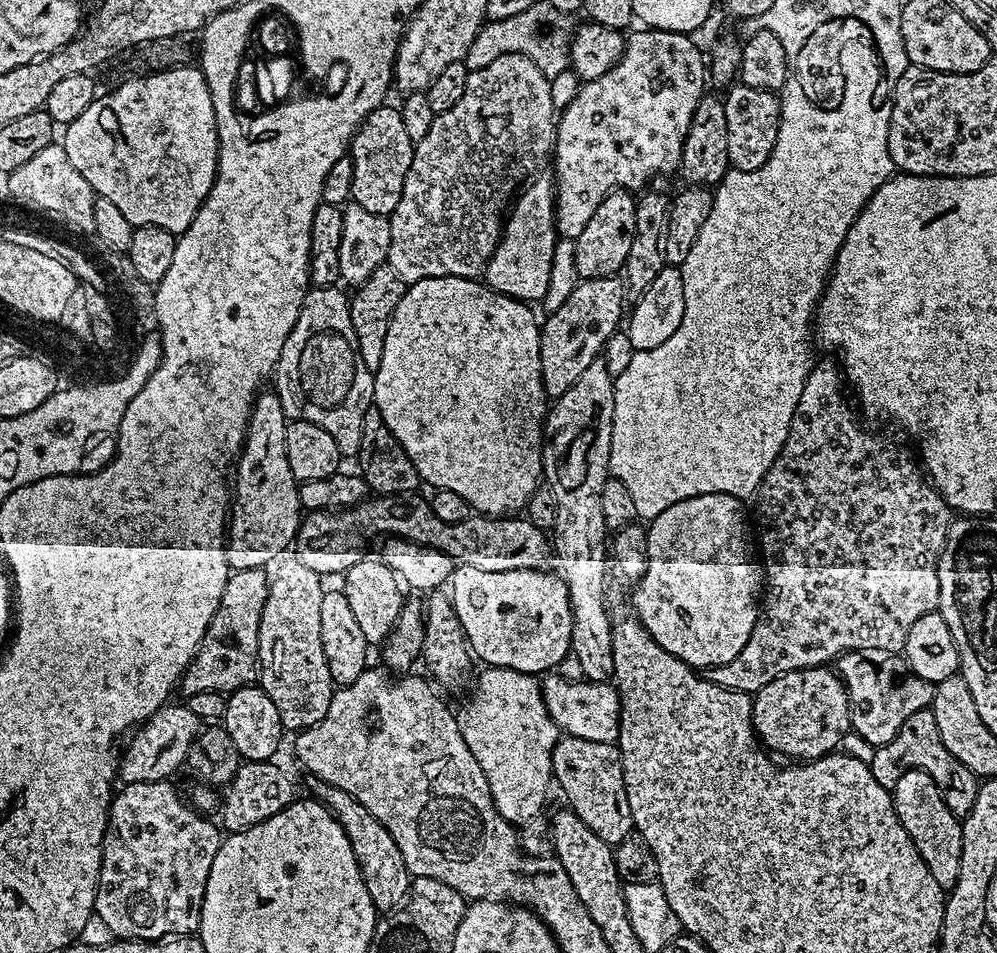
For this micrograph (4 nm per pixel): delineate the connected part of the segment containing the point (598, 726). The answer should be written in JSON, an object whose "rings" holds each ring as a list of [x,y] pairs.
{"rings":[[[548,674],[543,677],[542,689],[543,698],[548,704],[548,714],[550,718],[567,735],[586,738],[586,742],[606,742],[613,743],[620,734],[620,694],[616,686],[610,682],[579,682],[580,684],[571,684],[564,676],[560,674]]]}

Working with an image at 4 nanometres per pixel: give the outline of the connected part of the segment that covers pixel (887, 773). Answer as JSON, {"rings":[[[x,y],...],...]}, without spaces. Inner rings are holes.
{"rings":[[[931,707],[918,710],[918,714],[910,714],[910,718],[906,718],[906,722],[902,722],[898,734],[894,734],[894,738],[890,738],[888,744],[881,744],[875,749],[873,760],[870,763],[874,778],[878,778],[878,783],[889,790],[896,787],[901,766],[905,769],[917,768],[930,774],[930,778],[934,778],[946,806],[950,806],[950,810],[956,816],[963,818],[970,814],[970,810],[974,810],[974,802],[978,802],[981,777],[966,770],[966,766],[962,766],[962,762],[958,762],[958,758],[954,758],[954,754],[950,754],[950,750],[946,750]]]}

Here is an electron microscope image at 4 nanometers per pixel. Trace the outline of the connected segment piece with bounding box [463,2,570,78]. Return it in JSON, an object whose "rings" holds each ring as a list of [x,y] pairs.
{"rings":[[[538,2],[530,6],[530,10],[522,10],[514,18],[505,20],[493,20],[481,27],[480,33],[474,38],[470,50],[464,56],[464,65],[470,70],[481,68],[494,58],[502,54],[517,52],[528,56],[542,70],[542,74],[549,78],[569,71],[568,42],[570,39],[570,28],[564,25],[565,17],[561,12],[551,8],[547,2]]]}

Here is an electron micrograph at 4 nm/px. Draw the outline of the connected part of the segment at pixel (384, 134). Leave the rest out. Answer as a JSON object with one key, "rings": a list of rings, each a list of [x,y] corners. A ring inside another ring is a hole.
{"rings":[[[379,106],[361,120],[350,141],[350,155],[354,172],[351,203],[370,210],[370,214],[391,216],[402,198],[402,186],[410,170],[414,142],[402,126],[399,107]]]}

